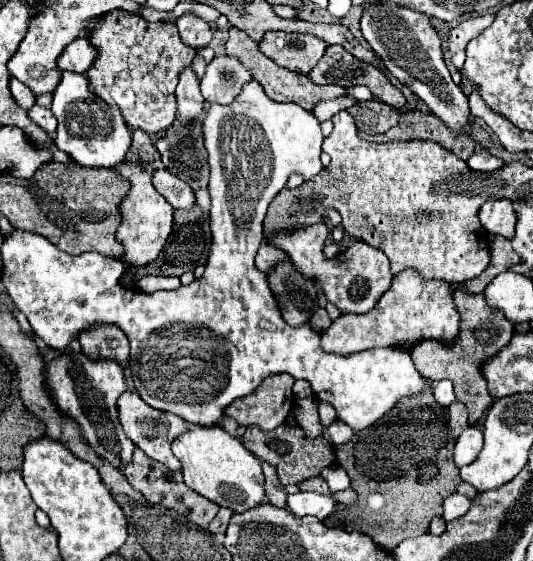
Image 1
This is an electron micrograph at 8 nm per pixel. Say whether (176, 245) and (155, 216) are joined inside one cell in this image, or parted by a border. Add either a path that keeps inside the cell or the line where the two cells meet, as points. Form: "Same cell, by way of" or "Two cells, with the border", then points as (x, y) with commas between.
Two cells, with the border (126, 265), (143, 267), (148, 266), (157, 259), (157, 256), (163, 251), (168, 237), (171, 235), (174, 224), (174, 210)

